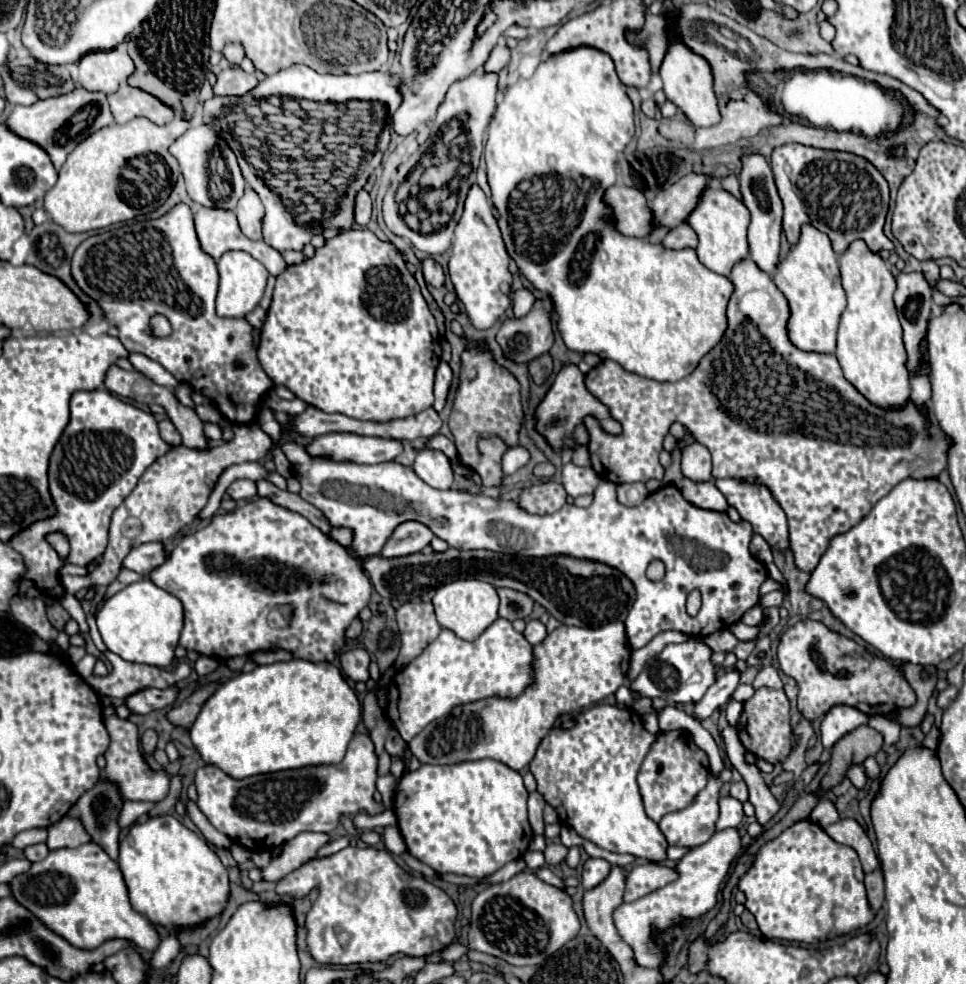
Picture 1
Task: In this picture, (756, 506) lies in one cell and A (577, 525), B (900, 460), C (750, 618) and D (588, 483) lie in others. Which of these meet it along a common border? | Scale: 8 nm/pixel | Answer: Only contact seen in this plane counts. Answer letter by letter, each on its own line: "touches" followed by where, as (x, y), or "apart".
A: touches (750, 524)
B: touches (772, 498)
C: apart
D: apart

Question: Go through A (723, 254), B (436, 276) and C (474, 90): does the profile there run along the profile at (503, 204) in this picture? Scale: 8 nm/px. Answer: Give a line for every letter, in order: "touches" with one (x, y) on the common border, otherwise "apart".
A: touches (708, 267)
B: apart
C: touches (487, 130)

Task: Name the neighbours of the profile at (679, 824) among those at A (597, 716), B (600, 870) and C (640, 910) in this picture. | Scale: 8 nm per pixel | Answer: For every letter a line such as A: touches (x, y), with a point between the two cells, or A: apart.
A: touches (662, 834)
B: apart
C: touches (703, 842)

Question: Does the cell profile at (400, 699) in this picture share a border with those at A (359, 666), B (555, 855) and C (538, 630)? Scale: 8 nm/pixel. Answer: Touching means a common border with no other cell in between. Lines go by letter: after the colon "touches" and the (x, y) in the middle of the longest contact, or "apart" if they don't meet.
A: apart
B: apart
C: touches (526, 639)

